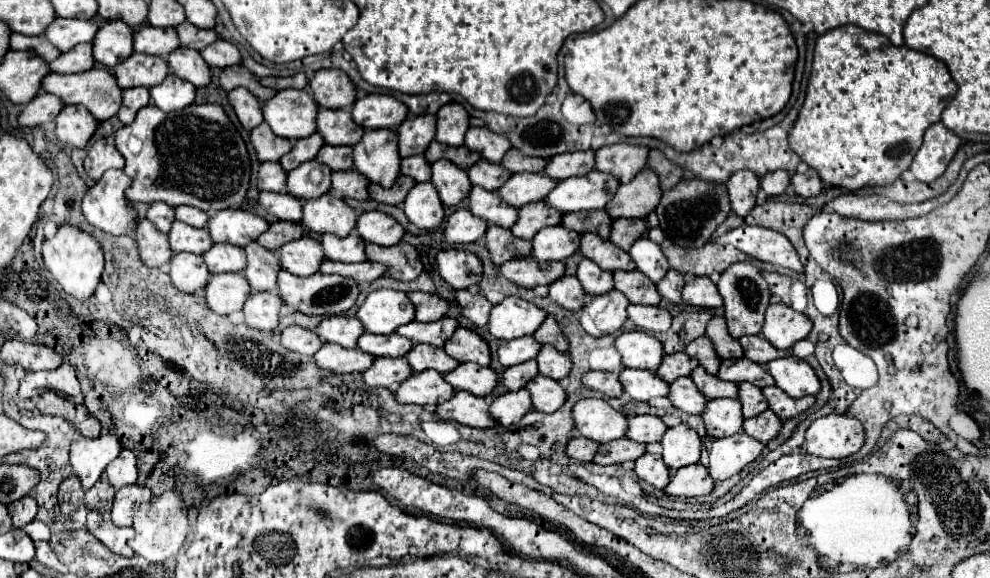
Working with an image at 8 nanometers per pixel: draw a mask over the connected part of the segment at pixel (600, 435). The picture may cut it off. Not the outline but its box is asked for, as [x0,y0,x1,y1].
[574,399,628,443]

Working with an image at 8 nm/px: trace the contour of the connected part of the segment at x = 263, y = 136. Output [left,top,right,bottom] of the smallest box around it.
[250,123,292,161]

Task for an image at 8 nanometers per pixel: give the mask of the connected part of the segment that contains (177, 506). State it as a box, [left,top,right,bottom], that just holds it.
[130,489,188,561]

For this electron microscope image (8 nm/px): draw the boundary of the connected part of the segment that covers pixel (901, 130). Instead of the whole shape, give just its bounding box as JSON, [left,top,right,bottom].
[788,25,958,191]

